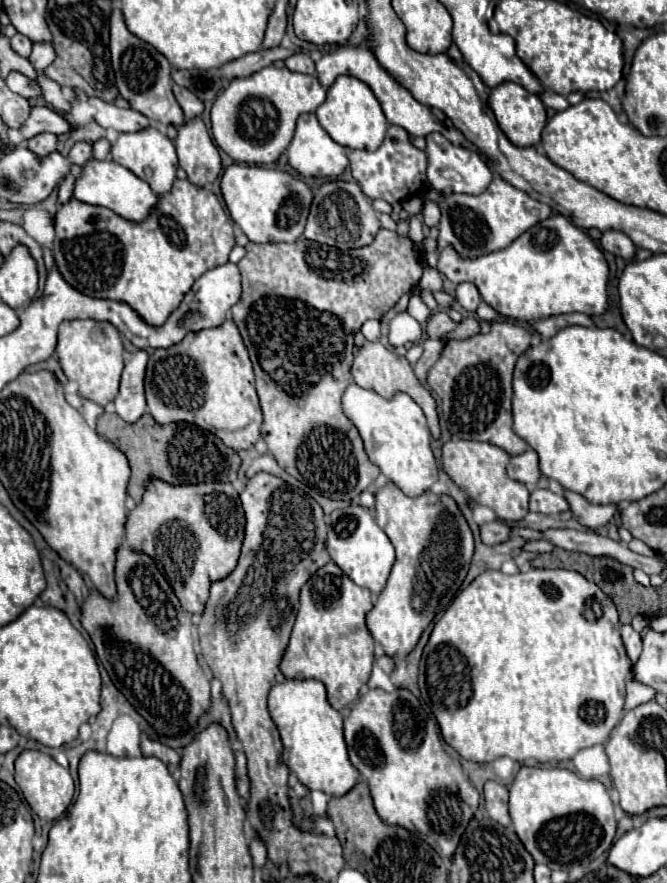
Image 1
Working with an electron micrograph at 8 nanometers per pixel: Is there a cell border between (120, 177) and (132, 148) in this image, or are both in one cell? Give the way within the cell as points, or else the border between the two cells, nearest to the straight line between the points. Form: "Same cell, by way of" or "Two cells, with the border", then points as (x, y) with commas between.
Two cells, with the border (109, 159), (119, 163), (119, 165), (123, 165), (131, 173), (137, 175), (139, 179), (146, 181), (158, 196)

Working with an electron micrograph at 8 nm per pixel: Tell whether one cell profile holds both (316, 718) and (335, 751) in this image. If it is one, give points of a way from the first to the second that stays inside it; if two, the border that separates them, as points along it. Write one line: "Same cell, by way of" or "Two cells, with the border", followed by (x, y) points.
Same cell, by way of (328, 733), (340, 748)

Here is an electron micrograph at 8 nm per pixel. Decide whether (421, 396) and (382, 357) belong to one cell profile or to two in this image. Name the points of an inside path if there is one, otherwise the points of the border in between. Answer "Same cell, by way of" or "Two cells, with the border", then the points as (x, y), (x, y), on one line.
Same cell, by way of (403, 375)

